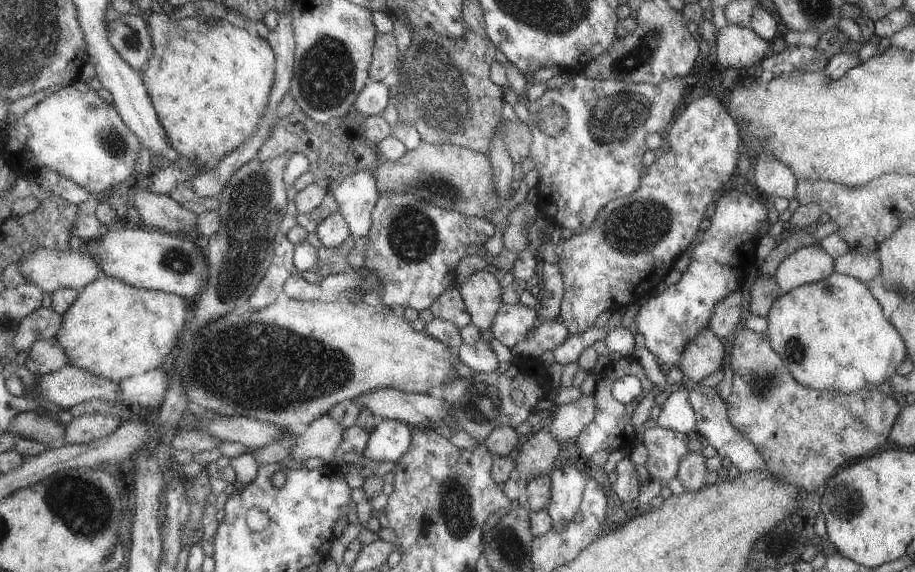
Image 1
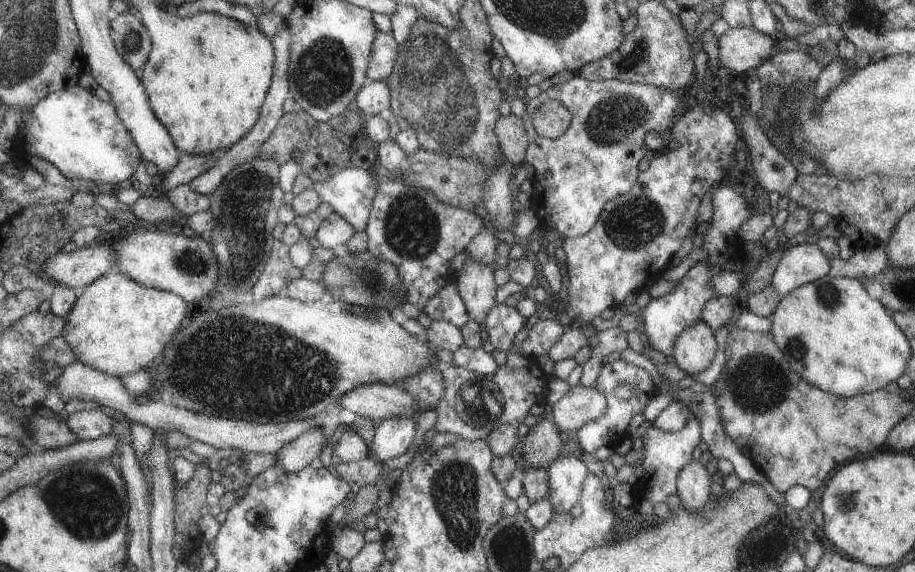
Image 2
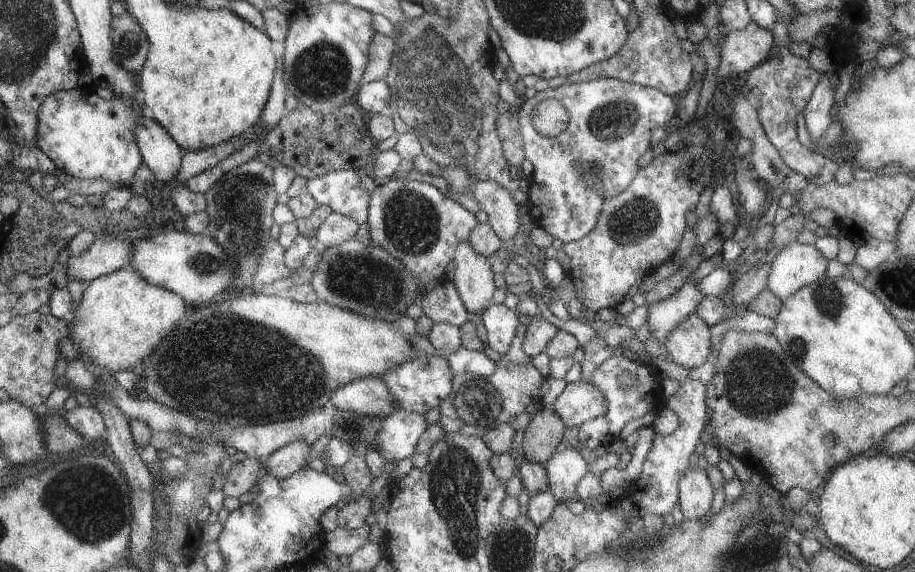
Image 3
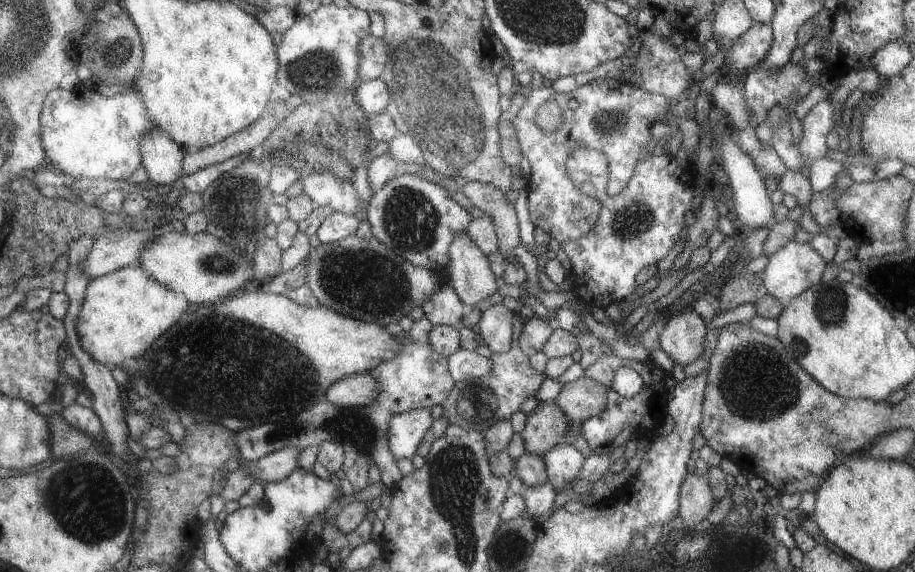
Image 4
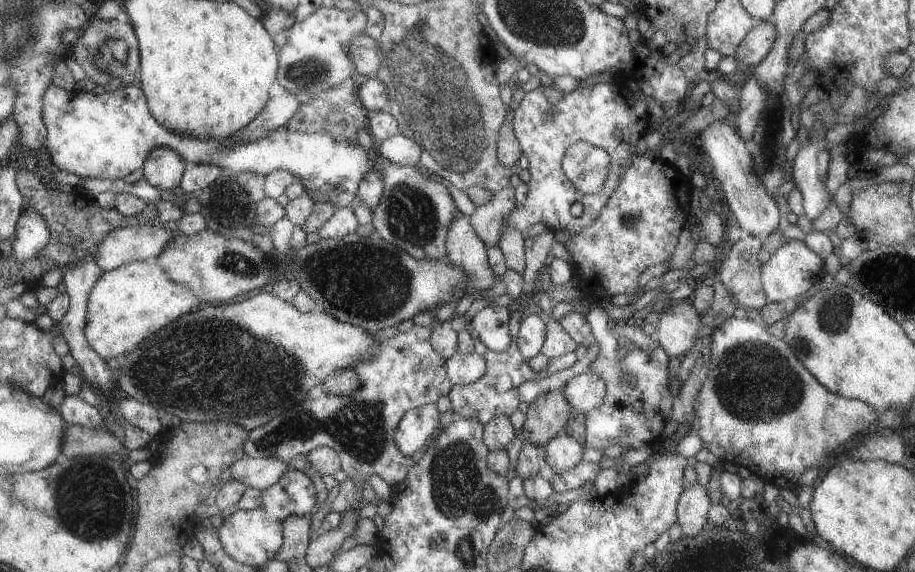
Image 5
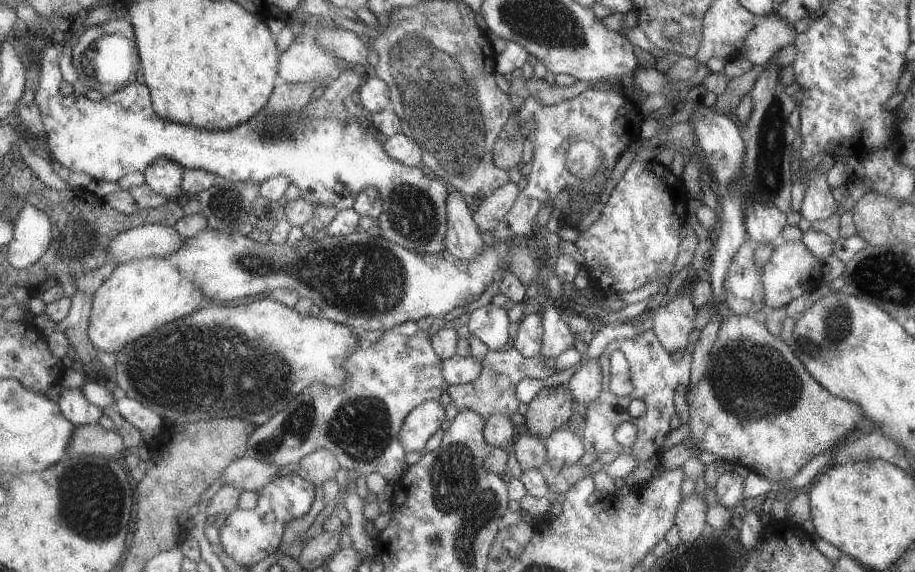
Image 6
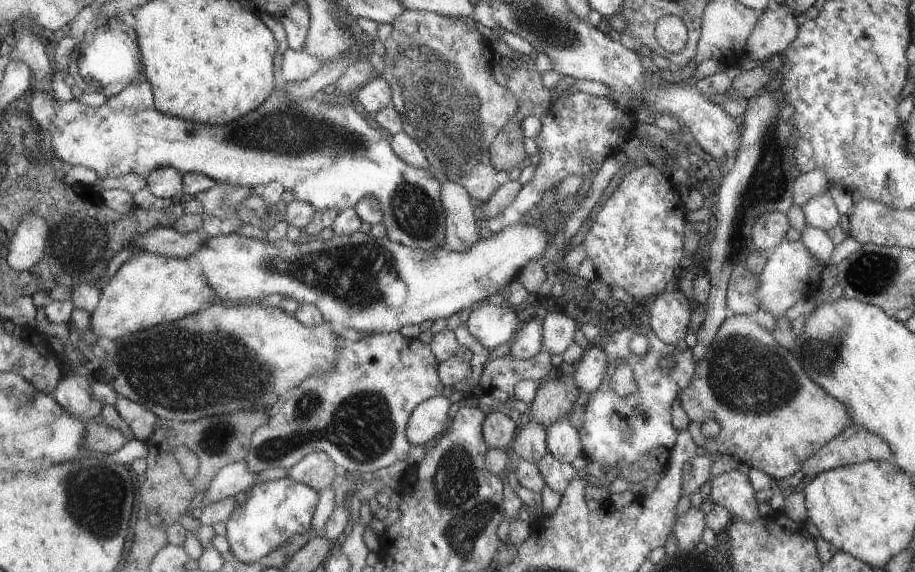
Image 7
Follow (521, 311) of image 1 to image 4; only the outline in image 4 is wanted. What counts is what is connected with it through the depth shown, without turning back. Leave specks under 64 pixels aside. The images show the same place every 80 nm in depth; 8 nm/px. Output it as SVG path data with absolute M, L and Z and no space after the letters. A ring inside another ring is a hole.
M505 304L489 307L480 316L479 333L492 353L507 353L512 348L517 330L513 328L515 313Z

